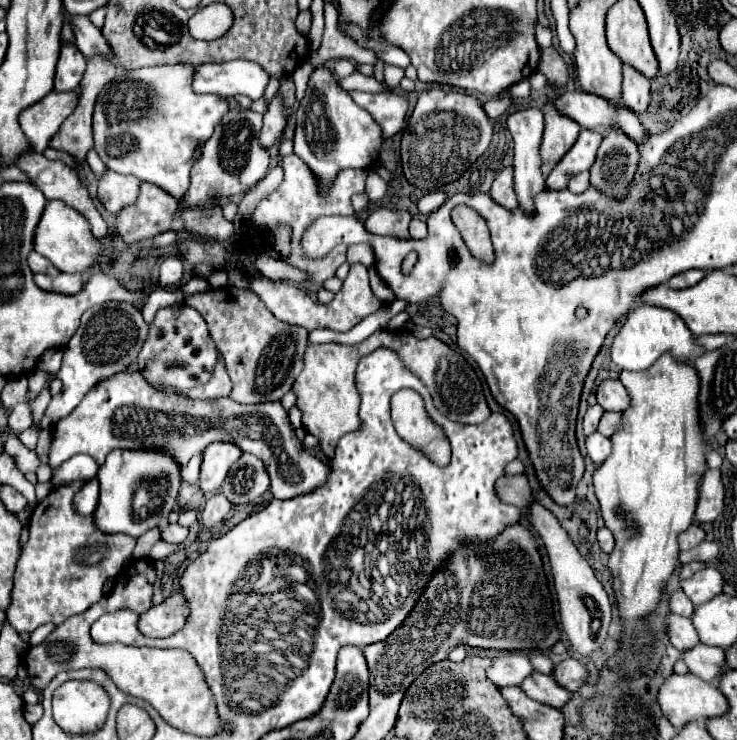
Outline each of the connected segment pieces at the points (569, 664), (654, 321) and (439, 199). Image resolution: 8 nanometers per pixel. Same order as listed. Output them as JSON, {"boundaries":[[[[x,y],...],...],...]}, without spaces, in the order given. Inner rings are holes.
{"boundaries":[[[[567,658],[567,660],[559,662],[559,664],[555,664],[551,676],[561,688],[573,692],[573,690],[579,690],[579,686],[585,682],[587,670],[585,670],[585,666],[579,660]]],[[[639,304],[625,314],[625,322],[613,338],[611,344],[611,360],[621,370],[645,370],[649,368],[663,352],[671,352],[677,360],[693,360],[695,356],[703,354],[693,340],[693,334],[687,330],[685,322],[667,308],[657,308],[649,304]]],[[[434,190],[425,193],[418,201],[418,210],[423,214],[430,214],[437,210],[446,200],[446,193],[442,190]]]]}

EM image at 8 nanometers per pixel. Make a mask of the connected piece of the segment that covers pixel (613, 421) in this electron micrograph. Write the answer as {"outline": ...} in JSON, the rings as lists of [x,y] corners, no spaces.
{"outline":[[[605,412],[601,416],[601,422],[599,422],[597,432],[601,432],[603,436],[611,436],[617,430],[617,426],[619,426],[619,418],[621,418],[619,412]]]}

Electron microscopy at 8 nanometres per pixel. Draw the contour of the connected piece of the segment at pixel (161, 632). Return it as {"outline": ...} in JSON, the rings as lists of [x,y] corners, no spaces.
{"outline":[[[173,594],[159,606],[149,608],[139,616],[139,632],[149,638],[167,638],[183,628],[187,618],[187,604],[181,594]]]}

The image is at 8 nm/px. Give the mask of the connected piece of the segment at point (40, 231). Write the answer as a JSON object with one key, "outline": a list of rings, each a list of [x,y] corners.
{"outline":[[[49,200],[33,236],[33,250],[49,258],[61,272],[85,272],[103,252],[103,244],[93,238],[89,222],[63,200]]]}

